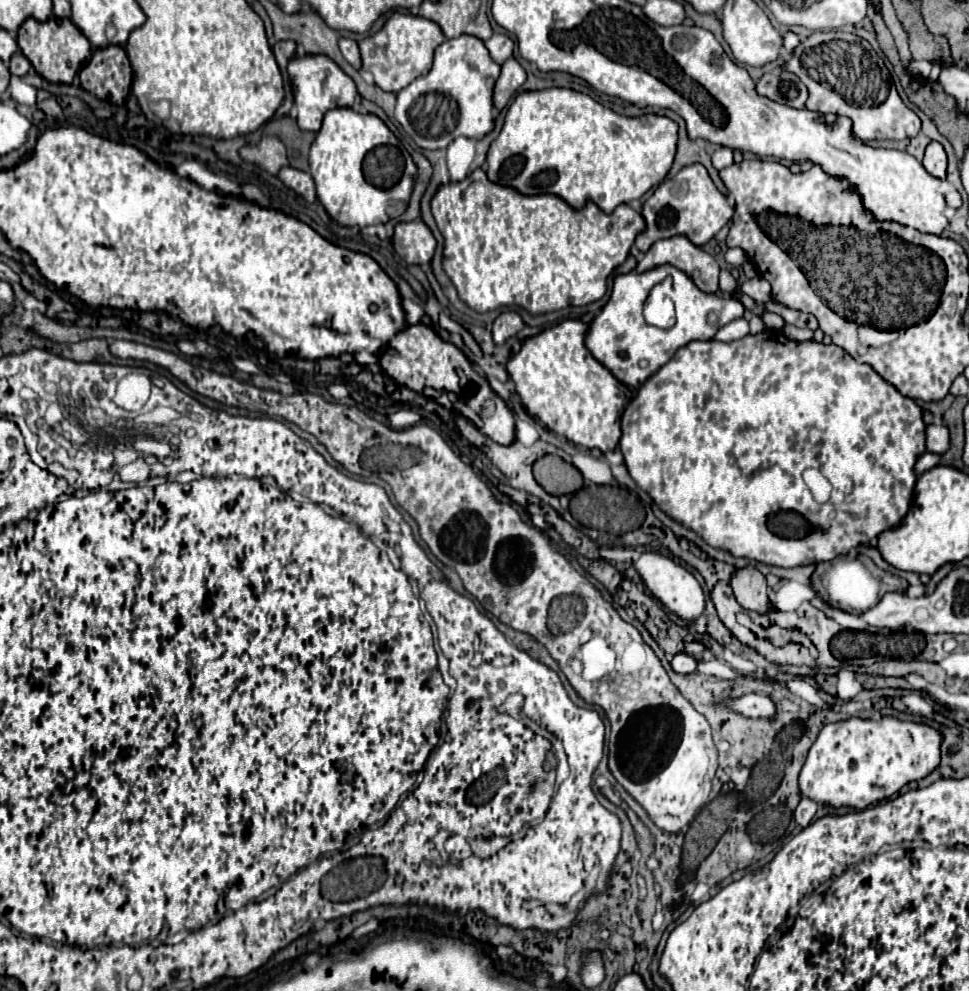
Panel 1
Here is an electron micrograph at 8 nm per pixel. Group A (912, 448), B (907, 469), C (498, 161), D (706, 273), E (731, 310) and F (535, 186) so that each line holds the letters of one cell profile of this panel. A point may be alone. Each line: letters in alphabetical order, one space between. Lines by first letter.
A B
C F
D
E

